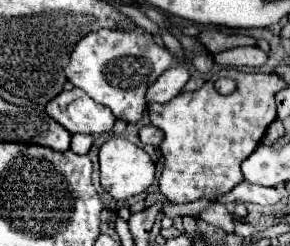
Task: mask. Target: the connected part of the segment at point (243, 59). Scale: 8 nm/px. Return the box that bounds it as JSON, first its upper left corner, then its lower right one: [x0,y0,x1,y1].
[215,47,267,67]

